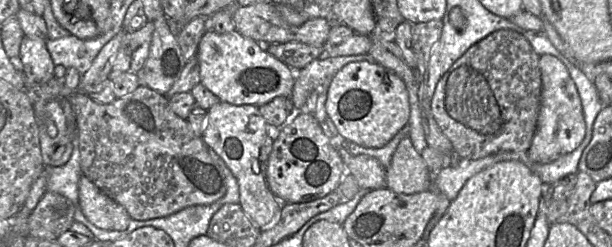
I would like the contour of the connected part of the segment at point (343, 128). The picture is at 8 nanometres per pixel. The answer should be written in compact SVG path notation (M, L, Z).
M351 62L332 78L326 112L343 140L365 148L382 148L408 124L409 93L405 83L392 70L376 62Z

